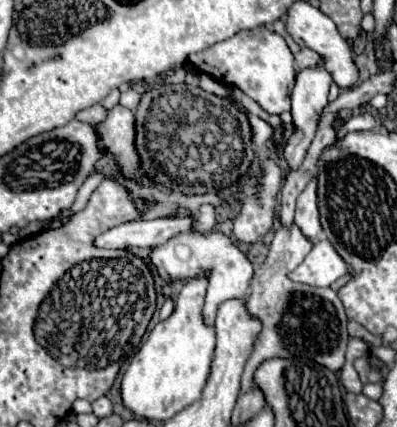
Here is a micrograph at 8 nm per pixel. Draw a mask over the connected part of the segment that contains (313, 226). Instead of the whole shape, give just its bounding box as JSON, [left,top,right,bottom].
[295,177,321,241]

